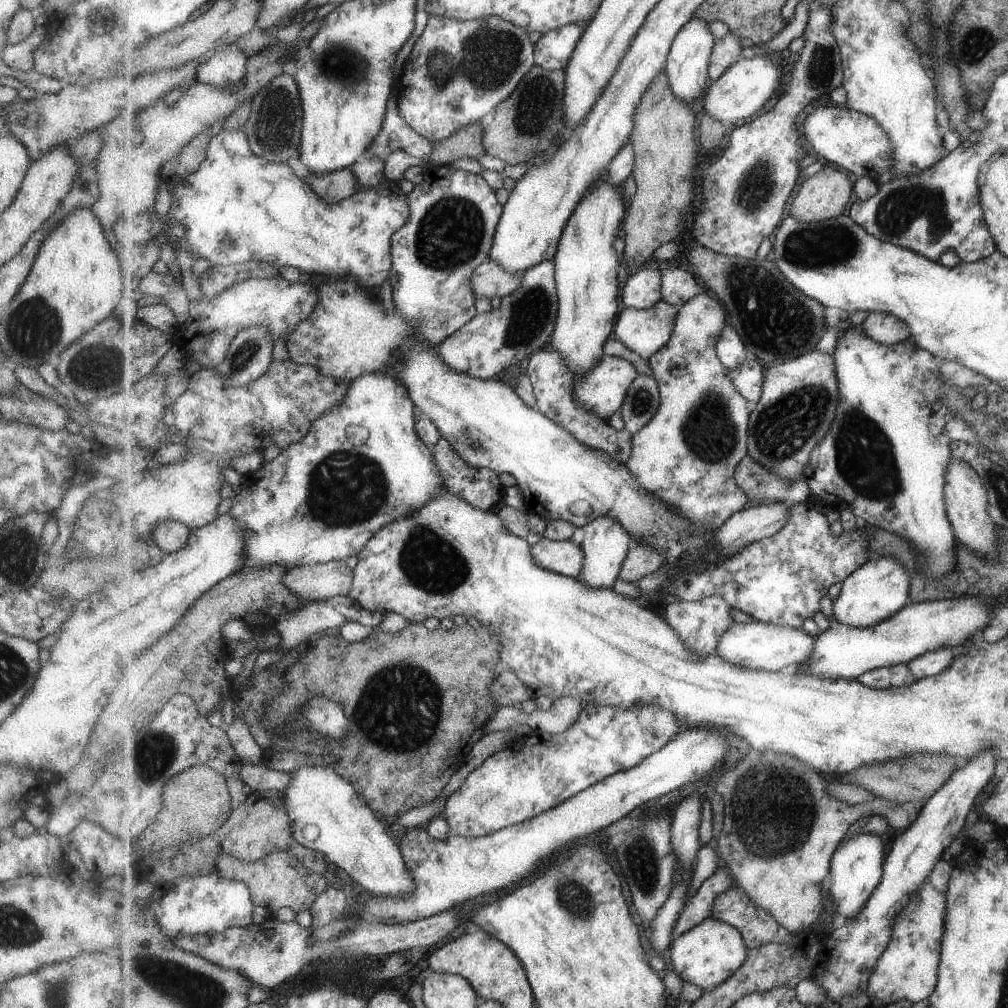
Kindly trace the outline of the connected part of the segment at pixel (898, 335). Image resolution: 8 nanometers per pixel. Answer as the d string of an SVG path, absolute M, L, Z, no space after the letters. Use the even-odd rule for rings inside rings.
M870 313L861 324L870 337L886 345L901 344L912 338L910 326L901 317L889 313Z

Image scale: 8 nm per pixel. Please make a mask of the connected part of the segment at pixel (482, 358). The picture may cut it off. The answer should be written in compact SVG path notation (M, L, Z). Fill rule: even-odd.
M554 259L524 271L521 288L500 299L500 305L475 315L463 328L441 343L439 354L454 371L478 379L495 379L518 362L527 362L537 351L548 347L558 321L560 300Z

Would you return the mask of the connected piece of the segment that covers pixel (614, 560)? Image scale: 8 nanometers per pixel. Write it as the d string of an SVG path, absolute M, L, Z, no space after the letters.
M599 517L588 525L585 525L584 539L581 548L585 551L584 571L580 577L575 577L583 584L596 589L611 589L617 582L625 559L633 545L633 540L624 526L613 517Z

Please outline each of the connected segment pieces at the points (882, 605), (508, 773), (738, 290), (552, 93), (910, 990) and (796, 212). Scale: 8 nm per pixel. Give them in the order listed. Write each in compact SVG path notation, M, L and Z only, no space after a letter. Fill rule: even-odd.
M891 555L872 556L867 564L860 566L841 585L830 620L855 628L875 626L911 603L912 576L906 571L905 565Z
M597 703L584 704L584 709L579 717L579 720L573 724L573 726L570 726L567 730L565 730L565 732L556 735L546 735L543 732L533 730L526 737L516 737L512 741L511 746L501 752L493 753L490 757L487 757L479 767L469 774L463 785L461 785L447 799L445 805L443 806L443 813L449 821L451 834L466 837L484 837L488 834L497 832L502 828L508 827L509 825L524 823L526 820L531 820L532 818L539 816L541 813L557 807L559 803L565 802L572 796L579 795L581 791L584 791L586 788L589 788L594 784L600 783L603 779L608 779L610 776L616 775L618 772L629 770L630 768L643 763L648 756L651 756L654 752L660 751L664 746L667 746L673 738L680 734L682 727L685 726L677 714L673 711L664 709L657 703L640 704L635 706L636 707L631 707L630 709L622 709L621 707L600 705Z
M695 241L682 245L687 262L694 272L704 280L705 286L719 296L721 302L729 308L729 324L741 334L741 340L747 346L750 356L759 360L765 368L771 367L769 350L779 356L775 363L784 363L813 352L821 338L827 332L825 308L821 303L809 300L790 280L787 280L777 266L757 266L755 260L745 260L737 256L724 255L713 249L697 246ZM773 276L773 278L757 278ZM809 300L809 302L807 302ZM753 352L755 354L753 354Z
M540 66L533 67L515 92L499 104L492 123L486 126L486 152L504 160L507 165L518 165L532 161L547 149L559 148L557 142L567 130L563 100L565 83L565 71L548 71Z
M939 861L921 888L913 894L900 918L896 920L890 945L877 961L869 981L867 996L873 1005L883 1007L899 1000L923 1002L936 991L941 962L941 943L946 931L952 868L953 865L951 866L949 862Z
M829 164L803 182L797 195L792 200L790 215L804 223L820 223L824 220L836 219L841 214L845 214L851 196L853 196L853 182L849 180L847 172Z

